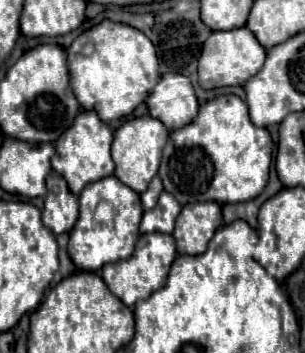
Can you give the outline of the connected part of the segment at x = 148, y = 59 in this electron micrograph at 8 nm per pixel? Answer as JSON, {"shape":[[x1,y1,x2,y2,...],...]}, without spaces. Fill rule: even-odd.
{"shape":[[104,19,74,39,66,49,70,85,84,109,96,109,108,123,130,115,158,83,158,57,152,41,136,27]]}

